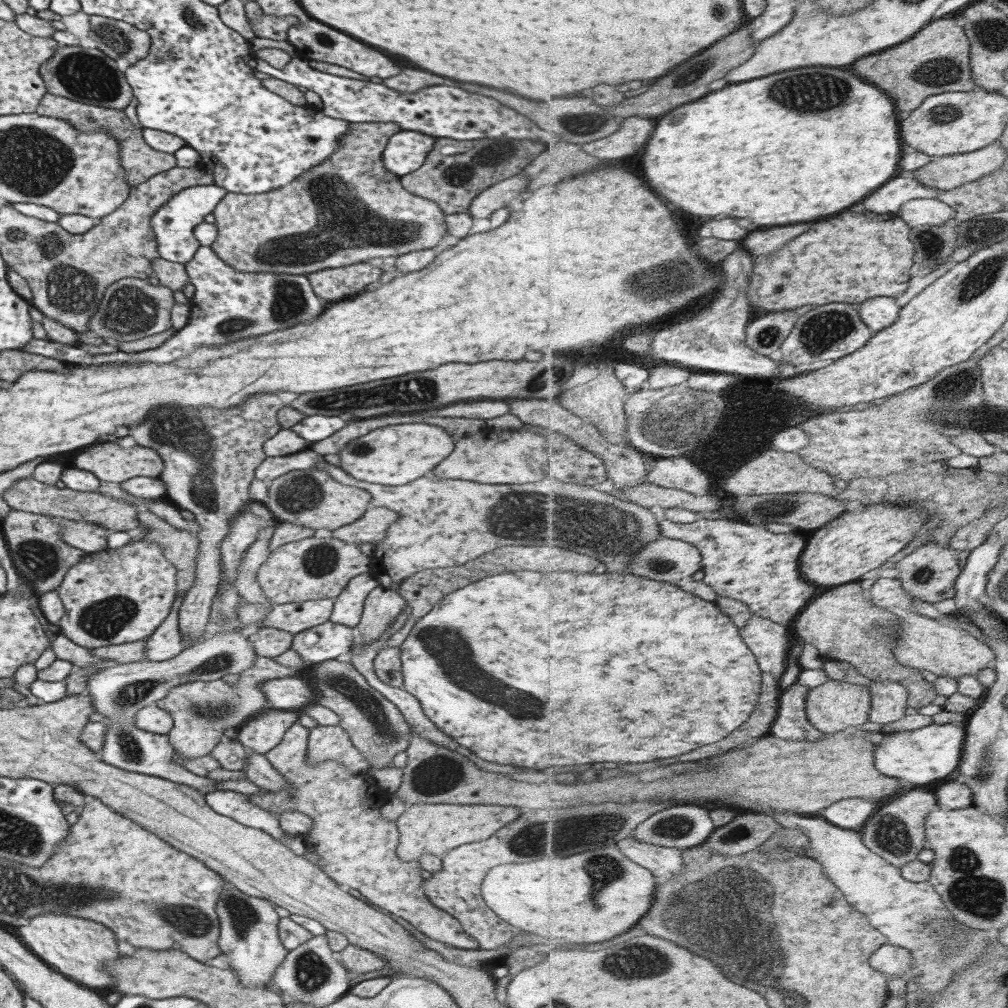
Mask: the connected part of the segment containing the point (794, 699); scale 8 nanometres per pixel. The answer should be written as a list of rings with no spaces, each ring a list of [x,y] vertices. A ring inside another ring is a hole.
[[[795,682],[781,691],[780,709],[769,734],[784,738],[785,740],[819,741],[826,733],[809,722],[806,713],[806,698],[809,687]]]

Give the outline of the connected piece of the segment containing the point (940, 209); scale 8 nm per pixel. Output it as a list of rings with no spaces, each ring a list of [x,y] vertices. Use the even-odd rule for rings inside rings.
[[[938,199],[909,200],[898,213],[909,226],[915,228],[919,225],[941,226],[949,218],[956,219],[957,212],[953,207]]]

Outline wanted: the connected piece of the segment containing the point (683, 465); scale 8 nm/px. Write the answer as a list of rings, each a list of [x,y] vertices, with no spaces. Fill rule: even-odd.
[[[657,458],[654,466],[648,470],[648,481],[695,495],[709,489],[707,474],[683,458]]]

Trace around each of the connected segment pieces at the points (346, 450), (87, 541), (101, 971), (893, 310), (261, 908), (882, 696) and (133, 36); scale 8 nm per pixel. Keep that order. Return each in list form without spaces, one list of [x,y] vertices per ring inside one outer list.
[[[413,422],[377,428],[367,436],[349,441],[337,455],[341,462],[340,467],[350,477],[383,486],[399,486],[433,470],[445,456],[449,456],[451,450],[453,440],[443,428]]]
[[[65,518],[57,519],[61,525],[60,535],[71,546],[84,553],[93,553],[106,548],[106,528],[90,522],[77,522]]]
[[[47,911],[22,921],[19,924],[19,936],[37,958],[51,964],[59,974],[77,980],[79,984],[101,988],[111,986],[114,981],[110,970],[106,970],[106,962],[119,957],[116,938],[113,938],[111,931],[101,923]]]
[[[875,297],[859,305],[861,318],[875,331],[892,326],[901,312],[893,297]]]
[[[225,882],[221,902],[217,902],[219,916],[219,940],[221,954],[228,958],[229,969],[245,988],[265,987],[272,980],[274,970],[283,962],[288,950],[278,937],[277,917],[271,902],[239,893],[231,883]]]
[[[893,681],[871,682],[869,691],[873,701],[871,722],[882,725],[905,718],[910,697],[906,687]]]
[[[89,15],[88,36],[97,43],[97,49],[109,58],[125,58],[132,65],[149,50],[150,38],[146,32],[123,21]]]

